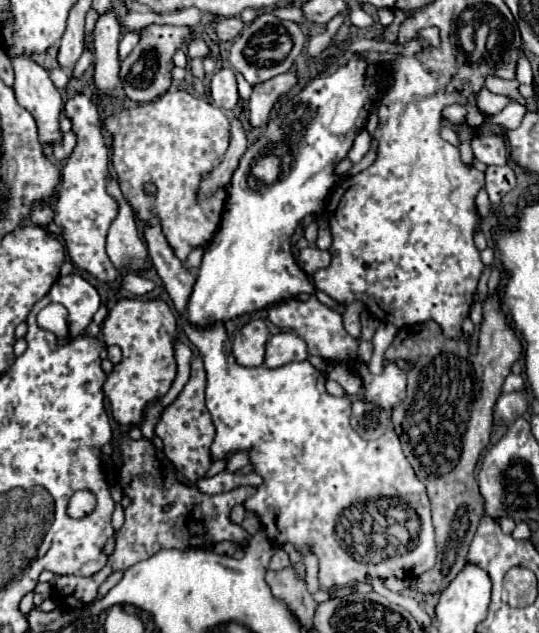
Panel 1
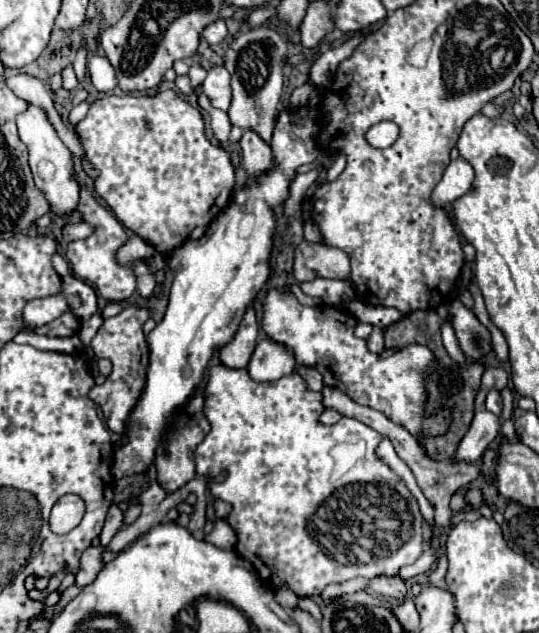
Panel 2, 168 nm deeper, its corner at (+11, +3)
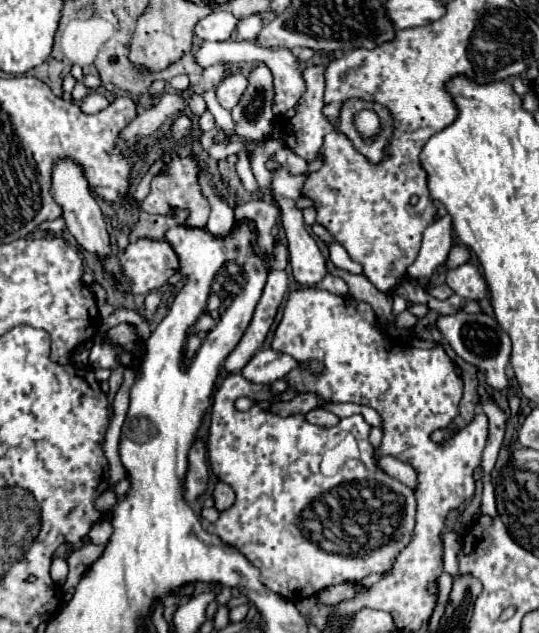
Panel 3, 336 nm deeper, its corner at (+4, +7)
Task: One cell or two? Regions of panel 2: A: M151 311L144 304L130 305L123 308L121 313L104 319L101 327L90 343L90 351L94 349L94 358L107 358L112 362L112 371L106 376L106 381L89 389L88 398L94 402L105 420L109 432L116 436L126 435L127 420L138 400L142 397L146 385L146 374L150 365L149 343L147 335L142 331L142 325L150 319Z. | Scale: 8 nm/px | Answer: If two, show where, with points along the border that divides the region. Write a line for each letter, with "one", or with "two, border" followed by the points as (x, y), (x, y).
A: one

